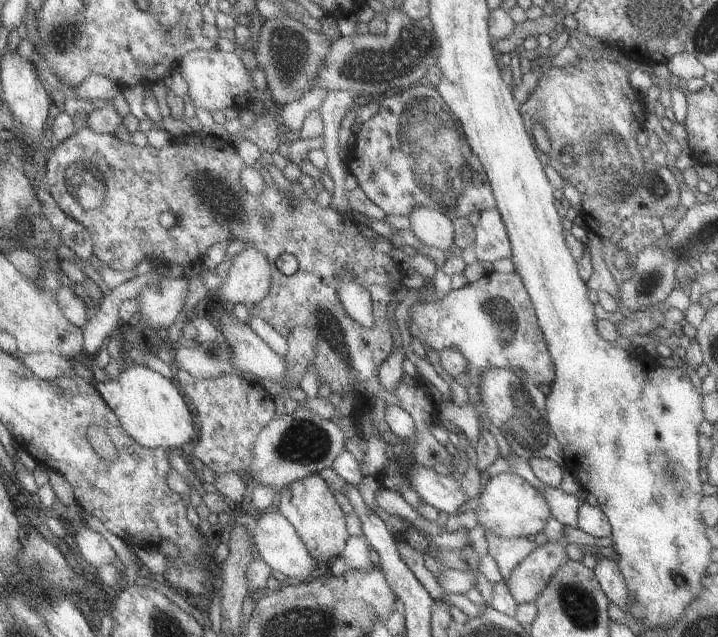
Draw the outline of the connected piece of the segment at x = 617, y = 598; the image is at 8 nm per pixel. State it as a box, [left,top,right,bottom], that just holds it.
[593,552,631,611]

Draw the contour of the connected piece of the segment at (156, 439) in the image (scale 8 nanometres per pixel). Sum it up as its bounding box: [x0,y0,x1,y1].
[95,364,198,450]

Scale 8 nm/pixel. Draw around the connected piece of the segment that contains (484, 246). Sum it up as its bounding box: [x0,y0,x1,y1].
[472,207,511,264]

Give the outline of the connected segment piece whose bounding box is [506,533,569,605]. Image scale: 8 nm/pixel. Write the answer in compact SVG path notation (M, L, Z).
M566 534L554 542L546 541L546 544L537 546L516 568L513 568L510 578L506 580L506 586L514 598L514 602L528 604L542 592L550 578L567 561Z

